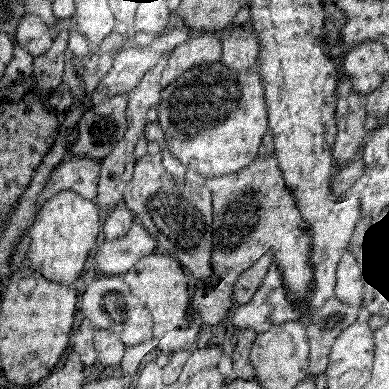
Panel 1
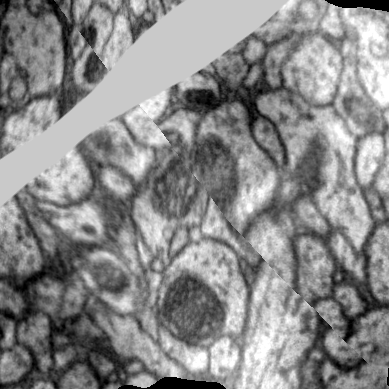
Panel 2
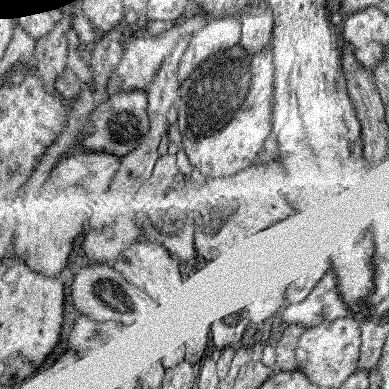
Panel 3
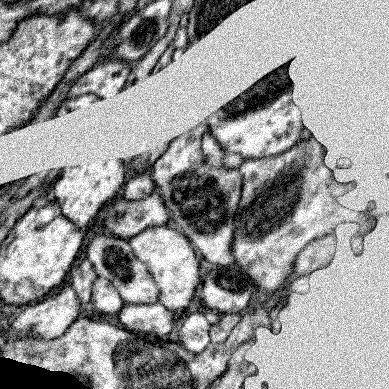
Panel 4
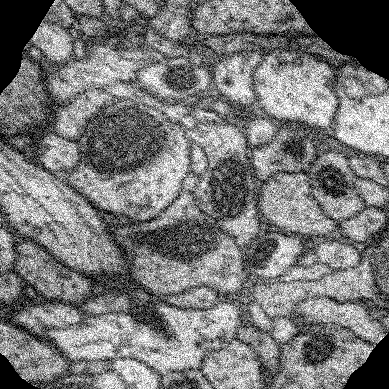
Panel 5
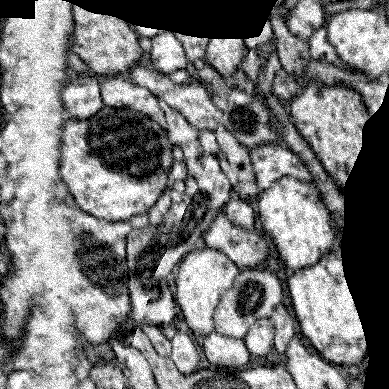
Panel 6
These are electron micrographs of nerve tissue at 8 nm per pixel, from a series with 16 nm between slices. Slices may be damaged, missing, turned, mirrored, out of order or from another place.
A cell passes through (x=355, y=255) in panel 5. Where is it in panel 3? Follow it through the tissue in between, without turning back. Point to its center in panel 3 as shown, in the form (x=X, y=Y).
(x=207, y=381)

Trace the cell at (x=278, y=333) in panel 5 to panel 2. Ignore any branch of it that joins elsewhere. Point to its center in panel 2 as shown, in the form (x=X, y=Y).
(x=254, y=51)

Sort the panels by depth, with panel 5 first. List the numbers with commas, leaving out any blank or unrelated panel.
5, 2, 4, 6, 1, 3

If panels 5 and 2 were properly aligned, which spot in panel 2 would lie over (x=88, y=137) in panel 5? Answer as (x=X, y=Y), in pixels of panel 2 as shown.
(x=202, y=340)

